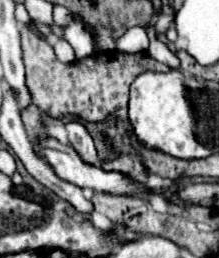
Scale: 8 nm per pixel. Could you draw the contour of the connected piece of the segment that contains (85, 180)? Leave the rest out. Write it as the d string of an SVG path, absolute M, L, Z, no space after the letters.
M39 138L37 140L37 150L51 164L51 168L55 170L55 174L61 180L71 182L71 184L75 184L79 188L91 188L95 192L103 192L103 194L111 194L111 196L133 196L133 198L139 196L139 194L151 194L153 192L149 186L133 180L125 172L119 172L119 170L103 170L97 164L85 164L81 160L81 156L75 152L73 146L65 146L65 144L57 142L55 138Z

